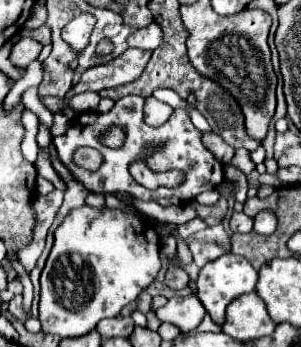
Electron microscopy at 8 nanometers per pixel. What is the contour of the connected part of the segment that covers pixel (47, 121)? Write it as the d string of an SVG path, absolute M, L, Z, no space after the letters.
M30 87L22 93L22 103L42 121L42 125L46 125L48 129L52 129L52 123L54 123L54 115L46 109L46 105L38 99L38 89Z

